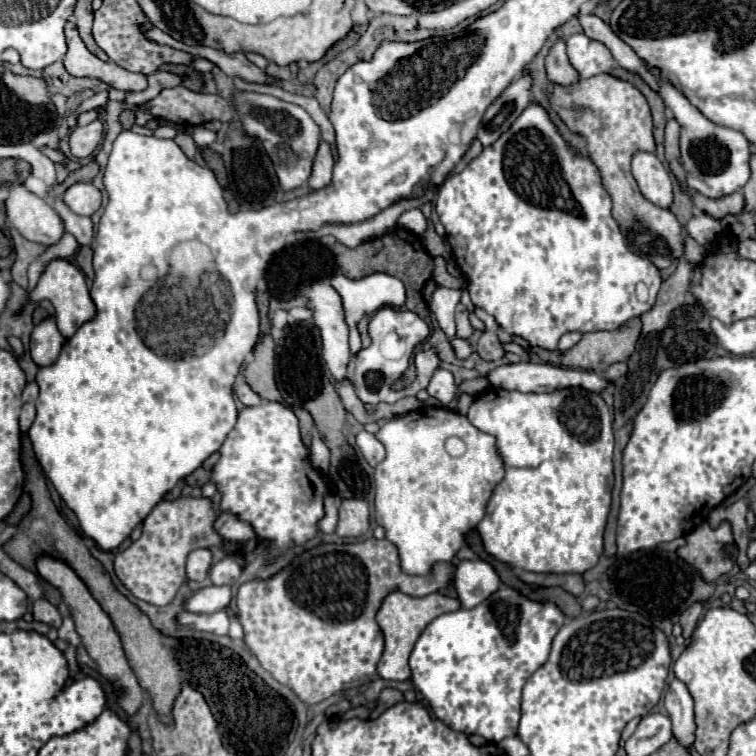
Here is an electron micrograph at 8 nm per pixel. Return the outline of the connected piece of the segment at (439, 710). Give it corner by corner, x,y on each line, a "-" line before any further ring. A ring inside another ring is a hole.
501,586
489,600
471,610
455,610
435,618
419,636
411,658
411,676
415,688
431,704
435,716
449,728
465,734
479,734
489,742
499,742
517,734
521,690
527,678
545,664
551,640
563,626
563,612
555,604
531,602
509,586

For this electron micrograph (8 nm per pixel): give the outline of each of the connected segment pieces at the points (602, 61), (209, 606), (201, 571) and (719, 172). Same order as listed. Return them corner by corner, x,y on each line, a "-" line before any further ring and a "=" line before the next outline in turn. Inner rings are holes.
575,34
567,40
567,56
571,66
579,72
579,78
597,74
611,74
615,60
605,44
589,40
585,34
=
205,586
195,590
185,602
183,608
187,612
219,612
225,610
225,606
231,600
231,588
229,586
=
207,548
193,550
187,558
187,578
203,582
209,576
209,568
213,564
213,552
=
659,80
659,84
665,106
673,110
673,116
681,126
681,158
683,168
687,172
687,186
709,198
719,198
735,190
741,190
749,180
751,156
749,142
745,140
745,136
737,130
713,124
677,88
663,80

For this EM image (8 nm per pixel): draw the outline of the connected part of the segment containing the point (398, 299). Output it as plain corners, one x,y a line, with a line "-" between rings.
375,272
375,274
371,274
367,278
361,278
361,280
349,280
343,274
337,274
329,282
339,292
341,302
343,302
345,322
349,326
349,342
351,342
351,352
353,354
357,354
361,350
361,336
357,332
357,324
361,322
361,318
365,314
373,314
373,312
377,312
379,308
385,308
385,306
401,308
405,304
405,286
403,286
403,282
395,276
389,276
389,274

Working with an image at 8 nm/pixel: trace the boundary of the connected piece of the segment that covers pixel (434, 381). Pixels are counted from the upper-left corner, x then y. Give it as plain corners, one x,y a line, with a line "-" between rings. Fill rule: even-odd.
439,368
433,374
433,378
431,378
429,386
427,386
427,392
429,392
431,398
437,398
443,406
447,406
449,402
453,402
455,394
457,394
457,386
453,382
453,374
449,370

